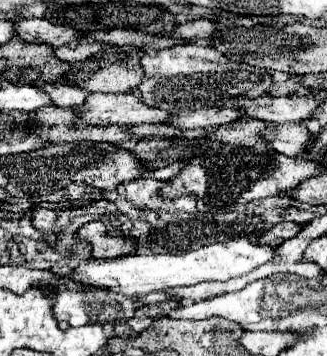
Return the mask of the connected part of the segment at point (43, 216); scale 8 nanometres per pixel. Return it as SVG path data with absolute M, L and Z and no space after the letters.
M32 207L32 225L36 229L40 229L44 235L46 235L46 241L54 243L56 235L52 231L52 225L54 225L54 219L56 219L56 211L52 209L42 209L42 207Z

